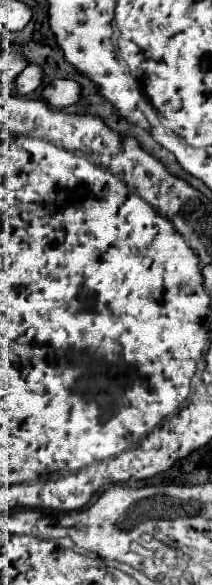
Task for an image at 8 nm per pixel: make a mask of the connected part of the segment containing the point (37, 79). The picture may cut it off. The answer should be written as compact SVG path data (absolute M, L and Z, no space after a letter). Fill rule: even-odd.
M28 65L20 77L16 77L16 95L28 95L36 91L42 83L42 69L38 65Z

